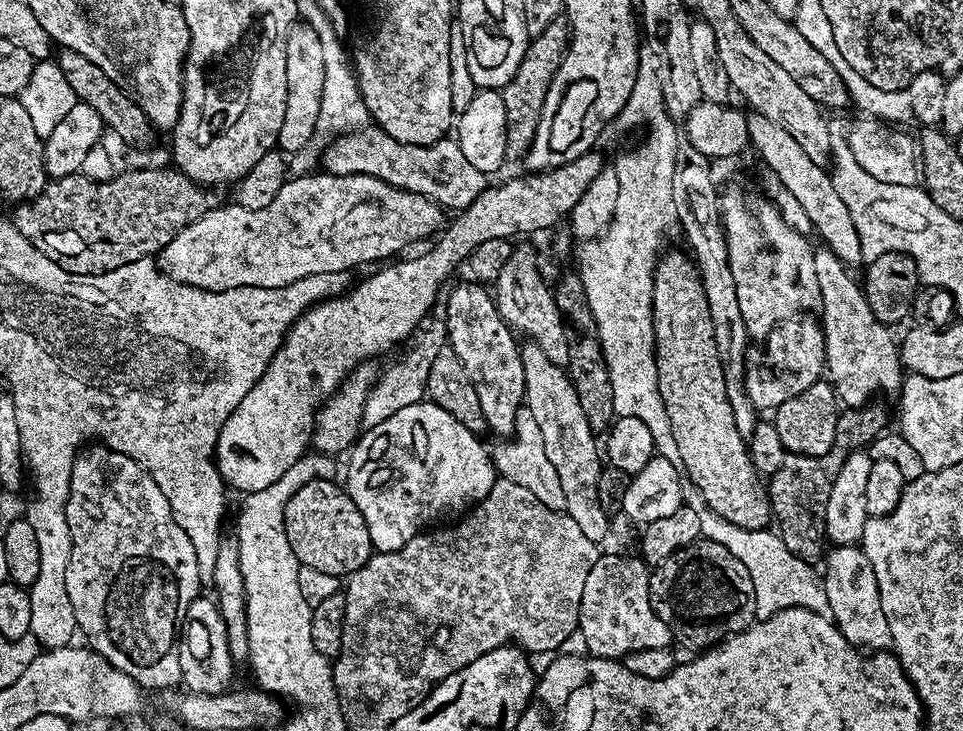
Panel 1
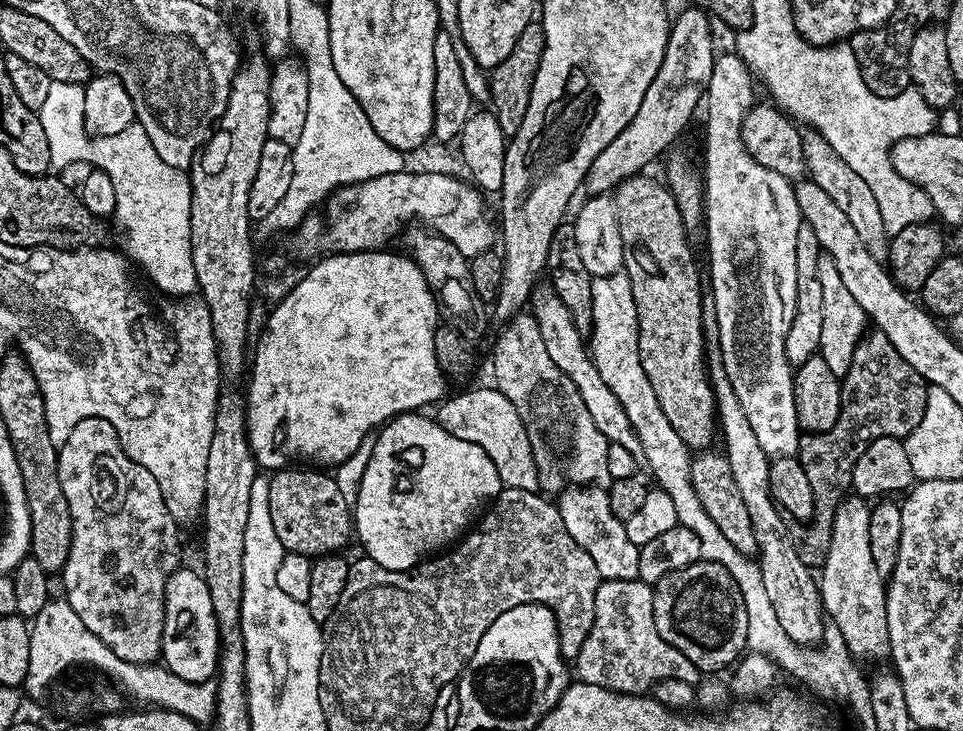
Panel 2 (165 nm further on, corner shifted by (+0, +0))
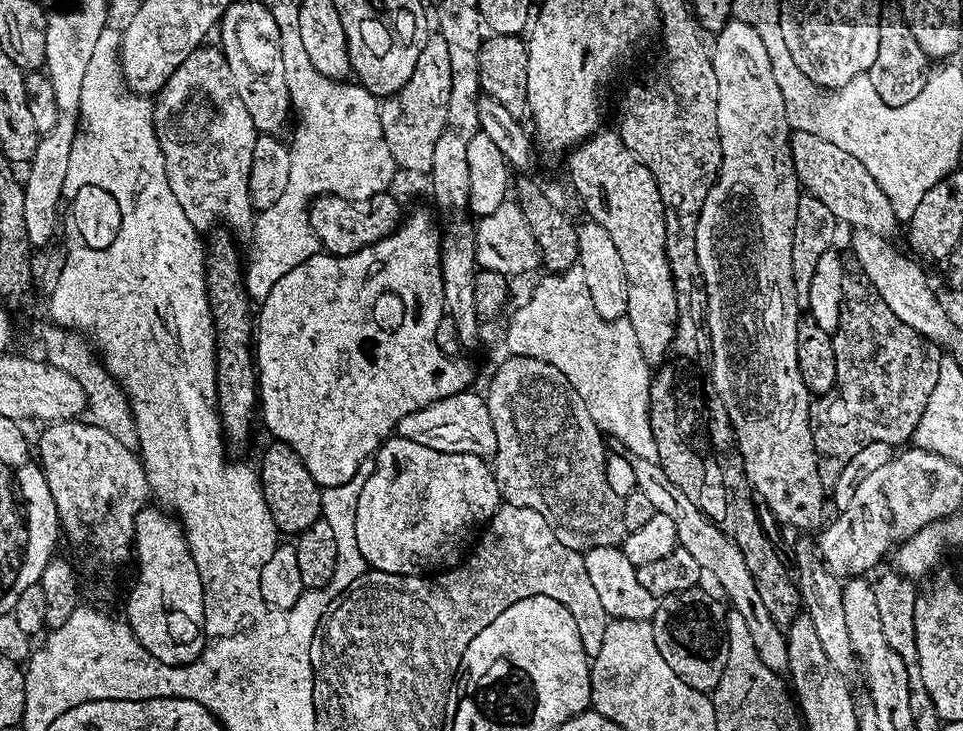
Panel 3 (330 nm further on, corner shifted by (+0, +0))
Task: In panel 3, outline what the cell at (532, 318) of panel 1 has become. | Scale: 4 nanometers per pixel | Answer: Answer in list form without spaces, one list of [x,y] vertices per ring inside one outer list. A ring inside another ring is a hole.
[[[532,356],[507,359],[497,366],[486,391],[496,435],[494,471],[501,501],[538,510],[540,519],[546,521],[550,530],[554,530],[558,542],[575,552],[583,553],[594,546],[619,545],[626,535],[622,522],[624,502],[607,486],[604,473],[605,437],[600,425],[590,414],[586,402],[578,398],[568,379],[553,364],[535,360]]]

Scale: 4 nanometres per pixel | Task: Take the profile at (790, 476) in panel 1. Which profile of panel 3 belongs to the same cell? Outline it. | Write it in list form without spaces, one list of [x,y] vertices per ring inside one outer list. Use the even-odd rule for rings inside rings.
[[[859,270],[845,271],[842,278],[840,321],[832,333],[836,359],[836,384],[825,396],[815,397],[808,406],[808,425],[816,451],[818,478],[825,490],[830,490],[843,476],[850,462],[871,440],[887,440],[893,446],[904,446],[913,439],[919,420],[926,410],[934,386],[941,383],[941,345],[927,340],[918,330],[910,330],[874,290],[874,282]]]

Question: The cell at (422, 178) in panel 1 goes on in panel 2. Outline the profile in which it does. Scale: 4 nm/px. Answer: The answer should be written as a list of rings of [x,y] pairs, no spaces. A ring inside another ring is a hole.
[[[537,283],[535,292],[532,293],[530,301],[530,315],[538,322],[538,330],[542,330],[542,343],[546,345],[546,351],[550,354],[554,366],[574,382],[578,394],[582,394],[582,402],[586,402],[586,410],[590,410],[590,418],[594,418],[594,426],[602,430],[602,434],[607,438],[609,444],[626,446],[630,454],[634,454],[637,464],[643,463],[645,450],[638,440],[638,434],[632,428],[630,418],[626,418],[626,410],[622,402],[606,386],[606,378],[596,368],[596,363],[592,360],[592,354],[585,337],[578,330],[578,326],[572,320],[572,315],[567,306],[562,302],[562,298],[556,296],[551,283]]]

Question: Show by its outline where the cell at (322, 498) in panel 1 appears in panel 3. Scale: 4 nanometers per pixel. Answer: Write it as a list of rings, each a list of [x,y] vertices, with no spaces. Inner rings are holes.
[[[274,440],[264,452],[258,463],[260,489],[266,498],[266,506],[274,518],[277,529],[281,533],[292,532],[299,534],[314,526],[320,514],[320,485],[314,482],[310,470],[306,470],[304,462],[297,456],[297,452],[285,443]]]

